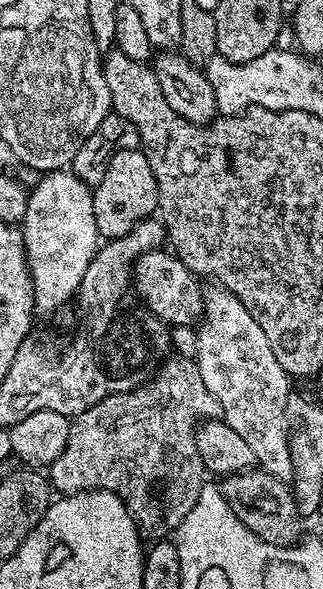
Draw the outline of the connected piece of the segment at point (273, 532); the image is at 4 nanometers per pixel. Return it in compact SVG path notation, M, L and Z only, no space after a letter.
M253 468L227 475L219 483L219 488L226 504L230 504L234 516L238 516L238 520L242 520L242 524L246 524L246 528L250 528L254 536L275 546L292 548L299 543L296 541L300 538L301 519L296 513L296 502L287 483L270 476L270 472Z

